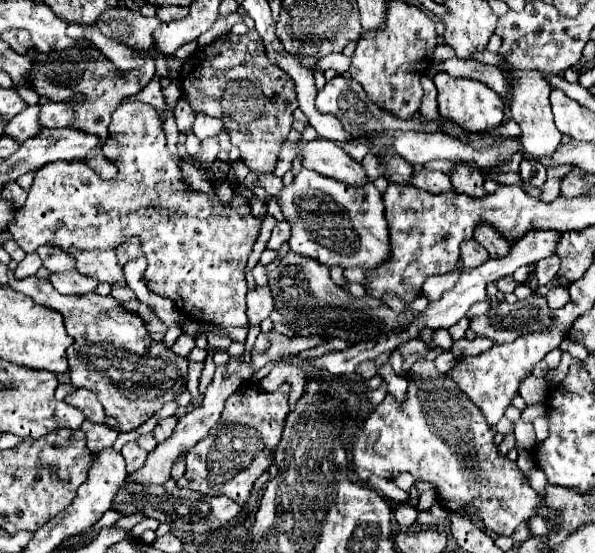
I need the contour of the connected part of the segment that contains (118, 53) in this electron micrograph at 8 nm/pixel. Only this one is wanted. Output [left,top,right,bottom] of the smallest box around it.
[83,29,143,69]

